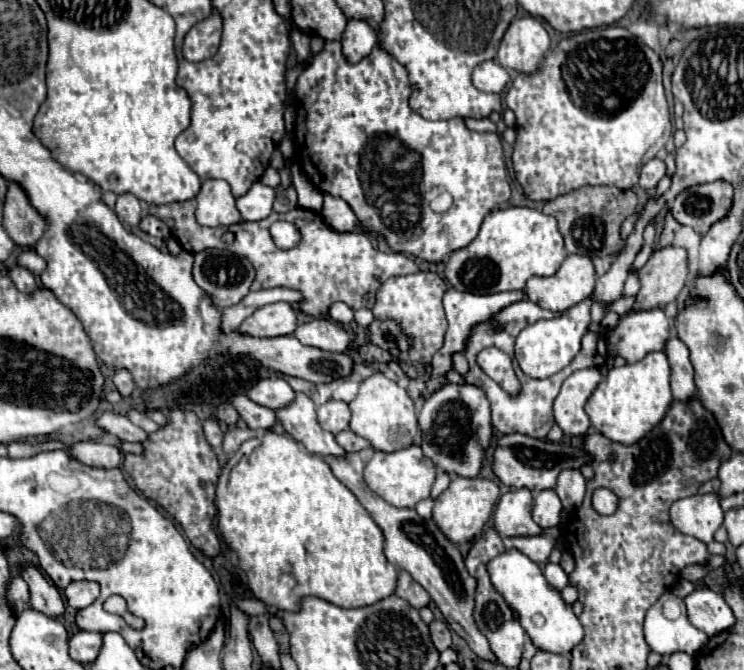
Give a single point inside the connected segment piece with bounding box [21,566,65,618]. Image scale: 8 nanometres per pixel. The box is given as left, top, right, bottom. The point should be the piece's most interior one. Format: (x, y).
(45, 597)

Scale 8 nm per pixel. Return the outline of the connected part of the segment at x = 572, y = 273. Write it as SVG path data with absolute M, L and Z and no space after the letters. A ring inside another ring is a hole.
M569 254L561 268L553 276L531 276L525 286L525 294L531 302L539 304L541 308L553 310L553 312L563 312L575 304L579 304L583 298L589 298L595 288L595 268L589 256L581 254Z

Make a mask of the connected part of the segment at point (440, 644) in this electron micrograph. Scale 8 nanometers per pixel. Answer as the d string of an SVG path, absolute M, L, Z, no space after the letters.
M433 620L429 624L429 628L431 628L431 640L433 640L433 644L435 644L435 648L439 652L443 652L445 648L451 646L451 630L449 630L449 626L445 622Z

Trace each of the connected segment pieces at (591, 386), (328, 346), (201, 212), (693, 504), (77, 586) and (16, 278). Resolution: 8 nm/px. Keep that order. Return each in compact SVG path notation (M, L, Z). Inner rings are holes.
M597 368L577 370L571 374L557 394L553 402L553 418L555 424L563 430L567 436L585 436L591 422L585 414L585 402L601 382L601 372Z
M313 318L309 322L303 322L295 328L293 336L301 344L329 352L347 352L353 342L353 334L349 334L347 330L343 330L343 326L335 324L329 318Z
M205 180L195 202L195 218L201 226L229 226L241 220L235 198L225 180Z
M695 494L689 498L675 500L669 510L671 524L701 542L711 542L717 528L723 524L723 510L717 494Z
M79 580L79 582L71 582L67 588L65 588L65 598L67 598L67 604L75 610L81 610L89 604L93 604L99 596L99 584L95 582L89 582L89 580Z
M13 266L13 268L9 270L9 276L11 276L13 284L17 286L17 290L21 290L21 292L25 292L25 294L31 294L31 292L37 290L35 276L33 276L29 270L25 270L25 268L21 268L21 266Z

